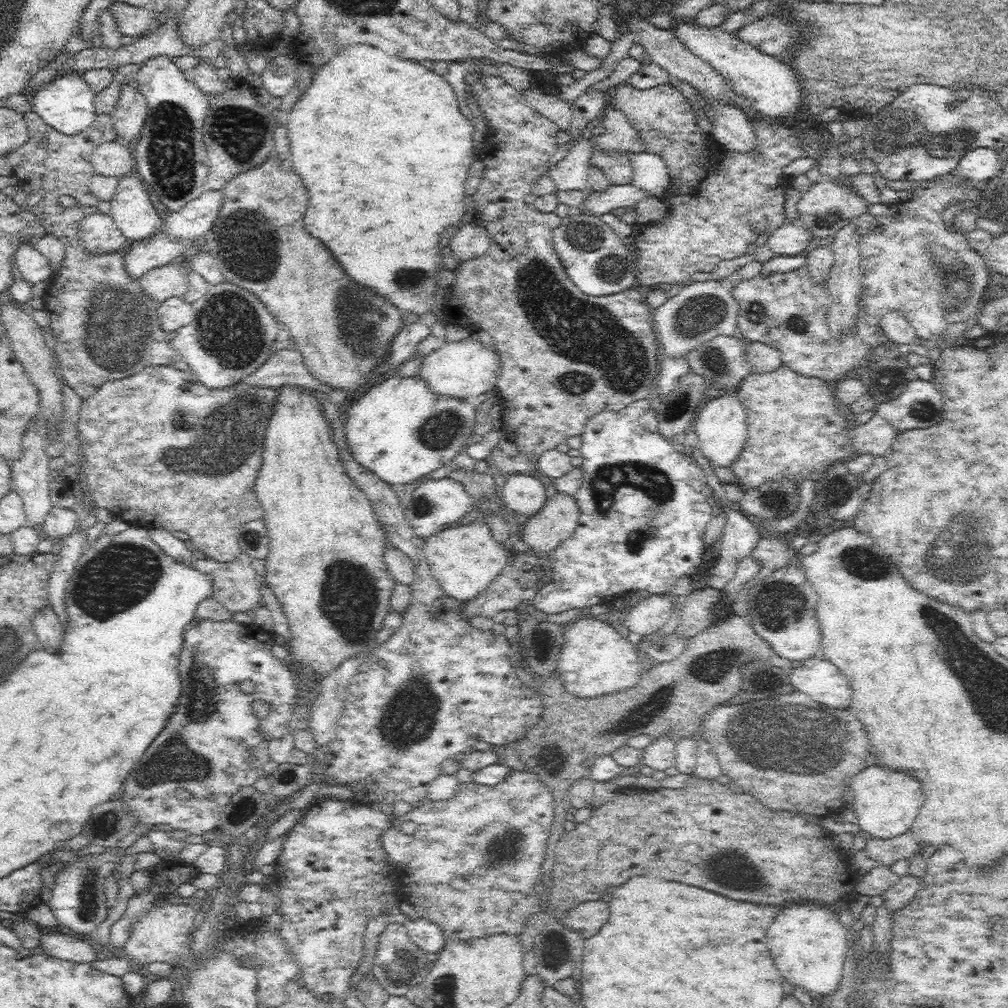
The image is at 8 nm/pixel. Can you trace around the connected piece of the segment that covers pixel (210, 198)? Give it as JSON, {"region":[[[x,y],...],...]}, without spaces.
{"region":[[[209,190],[163,218],[162,232],[171,240],[196,241],[209,233],[224,202],[222,190]]]}

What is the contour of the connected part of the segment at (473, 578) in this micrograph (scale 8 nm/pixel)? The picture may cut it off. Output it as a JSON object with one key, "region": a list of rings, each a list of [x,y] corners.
{"region":[[[473,517],[429,536],[425,539],[423,551],[443,594],[456,598],[462,604],[473,600],[488,588],[508,564],[506,558],[511,553],[509,545],[494,540],[485,522]]]}

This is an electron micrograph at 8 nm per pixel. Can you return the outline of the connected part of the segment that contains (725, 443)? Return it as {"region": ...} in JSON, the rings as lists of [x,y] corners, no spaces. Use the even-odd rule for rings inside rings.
{"region":[[[725,391],[720,398],[708,399],[696,412],[693,430],[697,434],[699,455],[707,459],[711,466],[729,467],[742,452],[747,439],[747,414],[745,406],[737,398],[737,392]]]}

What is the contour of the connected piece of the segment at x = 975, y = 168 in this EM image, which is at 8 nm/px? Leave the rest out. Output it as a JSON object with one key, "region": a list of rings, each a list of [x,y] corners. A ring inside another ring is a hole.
{"region":[[[978,147],[964,153],[957,170],[965,179],[981,185],[997,177],[1005,177],[1005,170],[998,152],[992,148]]]}

